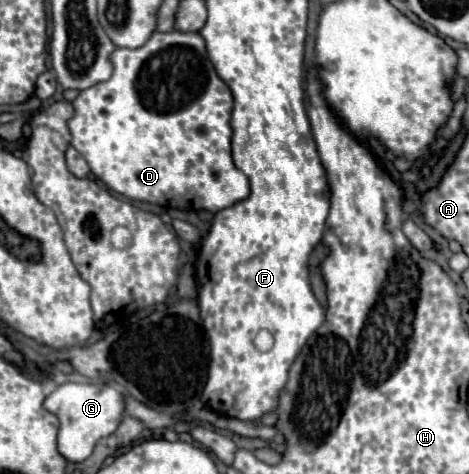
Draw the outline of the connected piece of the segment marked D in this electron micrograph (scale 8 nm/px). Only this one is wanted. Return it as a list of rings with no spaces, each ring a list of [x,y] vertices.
[[[154,32],[150,40],[136,48],[116,48],[114,54],[110,54],[110,62],[114,66],[114,72],[110,80],[98,82],[98,86],[90,86],[90,90],[82,90],[76,100],[72,102],[74,106],[74,116],[68,120],[68,128],[72,134],[72,146],[86,158],[90,170],[94,172],[96,178],[100,178],[110,190],[124,194],[132,200],[142,200],[150,204],[160,204],[164,208],[180,208],[180,210],[208,210],[208,212],[220,212],[250,194],[250,184],[248,178],[242,170],[238,170],[232,162],[232,152],[230,152],[230,138],[232,138],[232,126],[230,126],[230,116],[234,108],[234,98],[230,92],[230,86],[216,74],[208,52],[204,38],[198,32]]]

